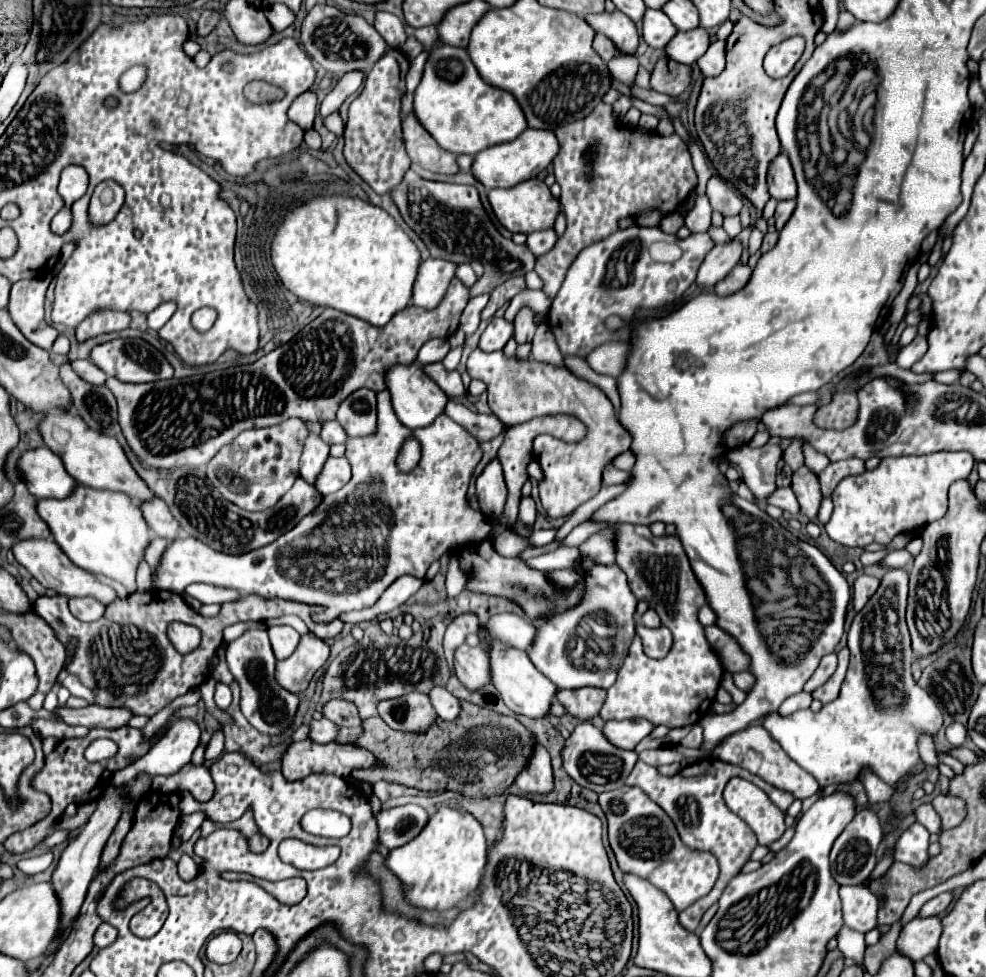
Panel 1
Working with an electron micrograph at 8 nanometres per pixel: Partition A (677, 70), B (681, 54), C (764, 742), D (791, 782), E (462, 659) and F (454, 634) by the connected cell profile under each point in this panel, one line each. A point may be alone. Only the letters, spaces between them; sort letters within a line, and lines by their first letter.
A
B
C D
E
F

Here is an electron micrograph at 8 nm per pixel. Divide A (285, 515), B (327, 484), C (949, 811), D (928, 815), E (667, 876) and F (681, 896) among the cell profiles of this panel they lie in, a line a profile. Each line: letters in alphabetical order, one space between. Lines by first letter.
A
B
C
D
E F

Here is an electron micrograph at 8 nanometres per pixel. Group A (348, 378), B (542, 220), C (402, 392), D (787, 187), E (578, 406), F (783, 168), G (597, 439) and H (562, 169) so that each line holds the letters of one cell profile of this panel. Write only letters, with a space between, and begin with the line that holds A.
A
B
C
D F
E G
H

